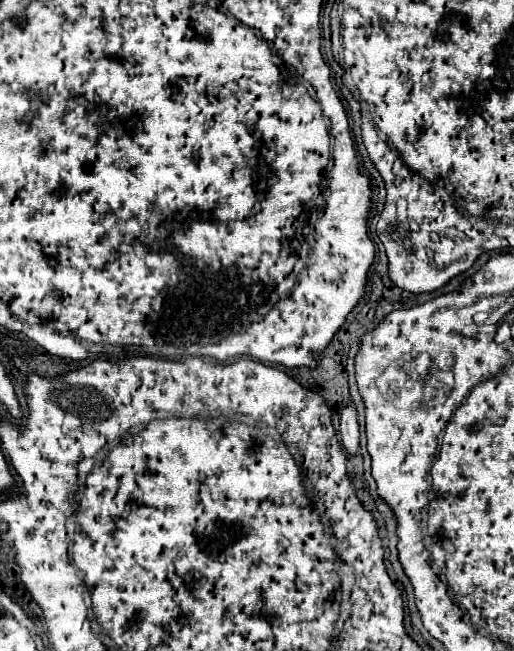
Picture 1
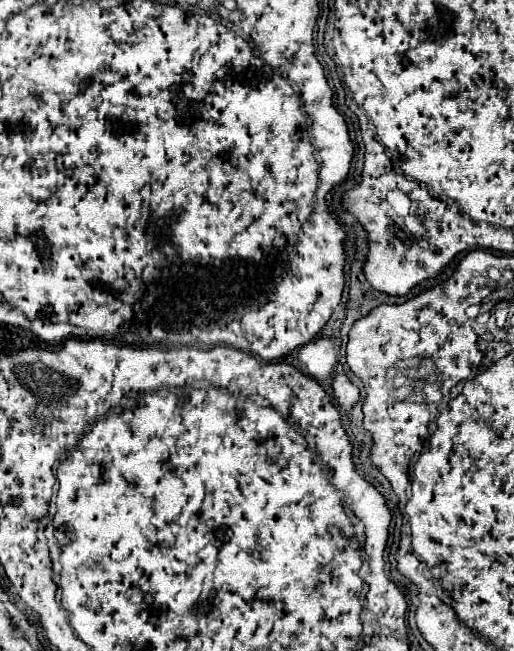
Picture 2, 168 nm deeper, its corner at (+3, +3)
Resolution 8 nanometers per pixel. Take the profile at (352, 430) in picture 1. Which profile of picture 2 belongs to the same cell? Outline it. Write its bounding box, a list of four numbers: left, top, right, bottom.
[333,373,361,409]

